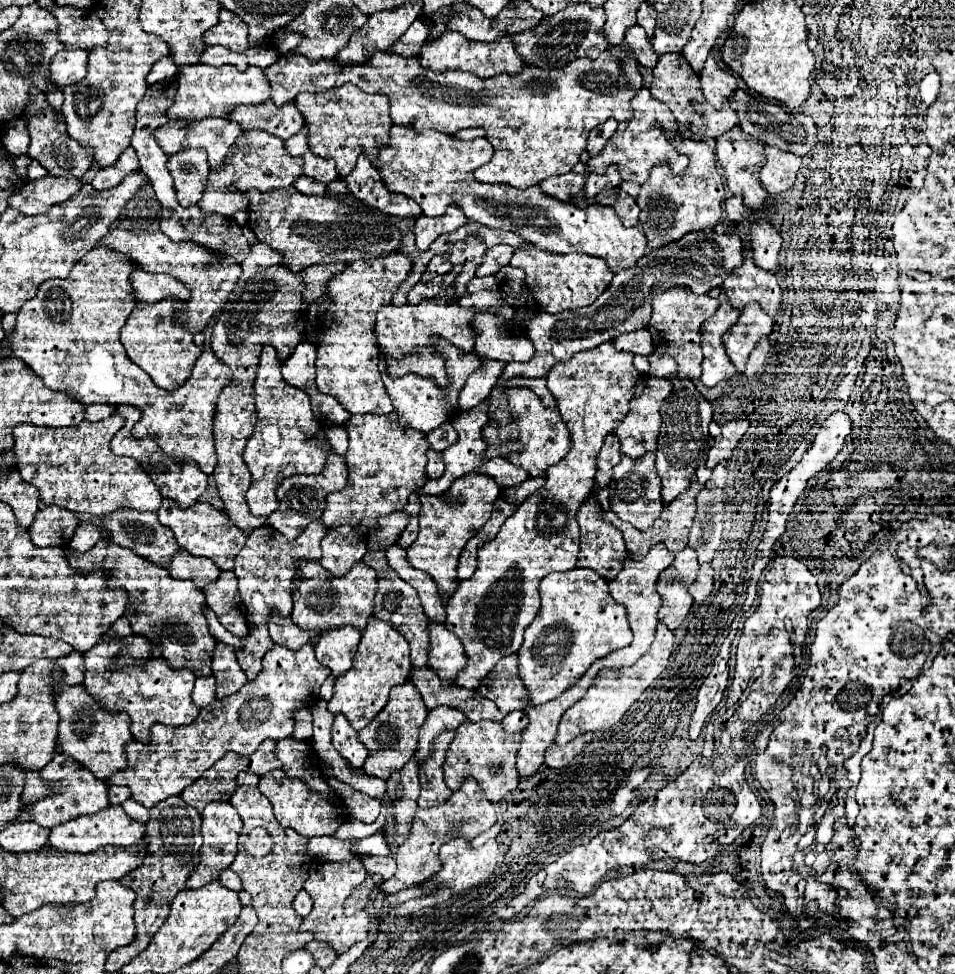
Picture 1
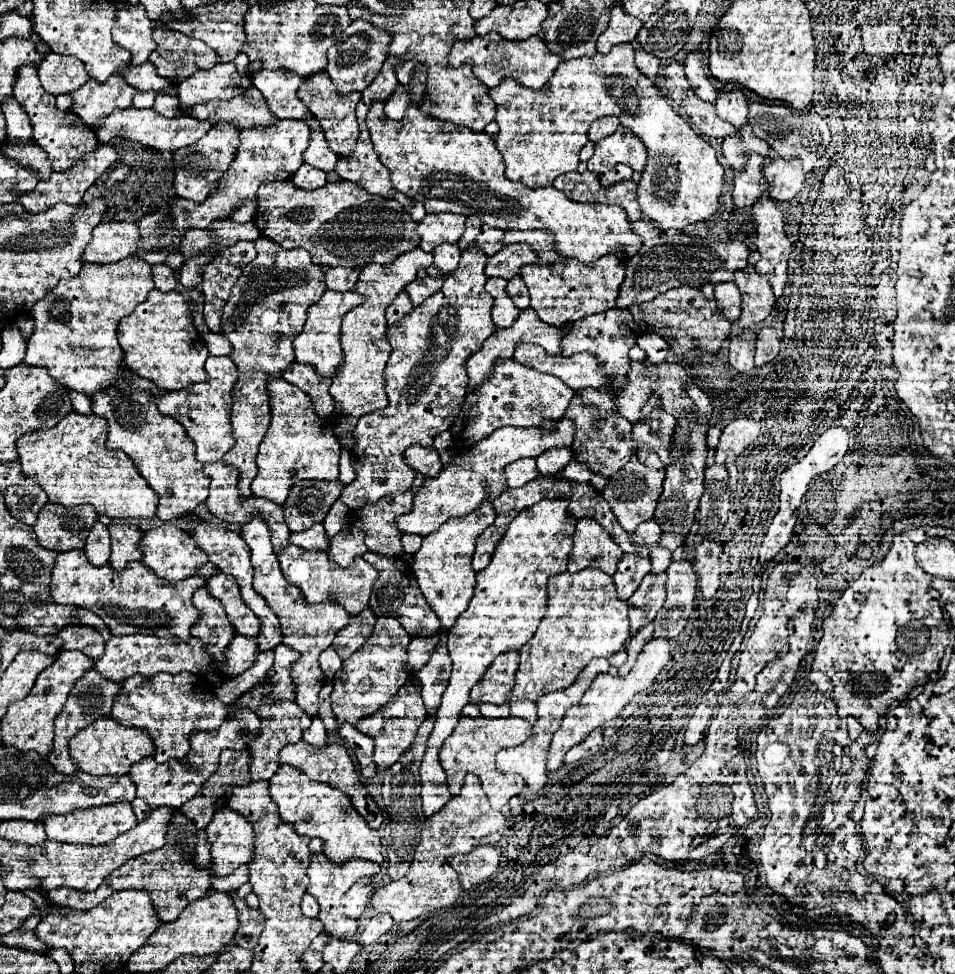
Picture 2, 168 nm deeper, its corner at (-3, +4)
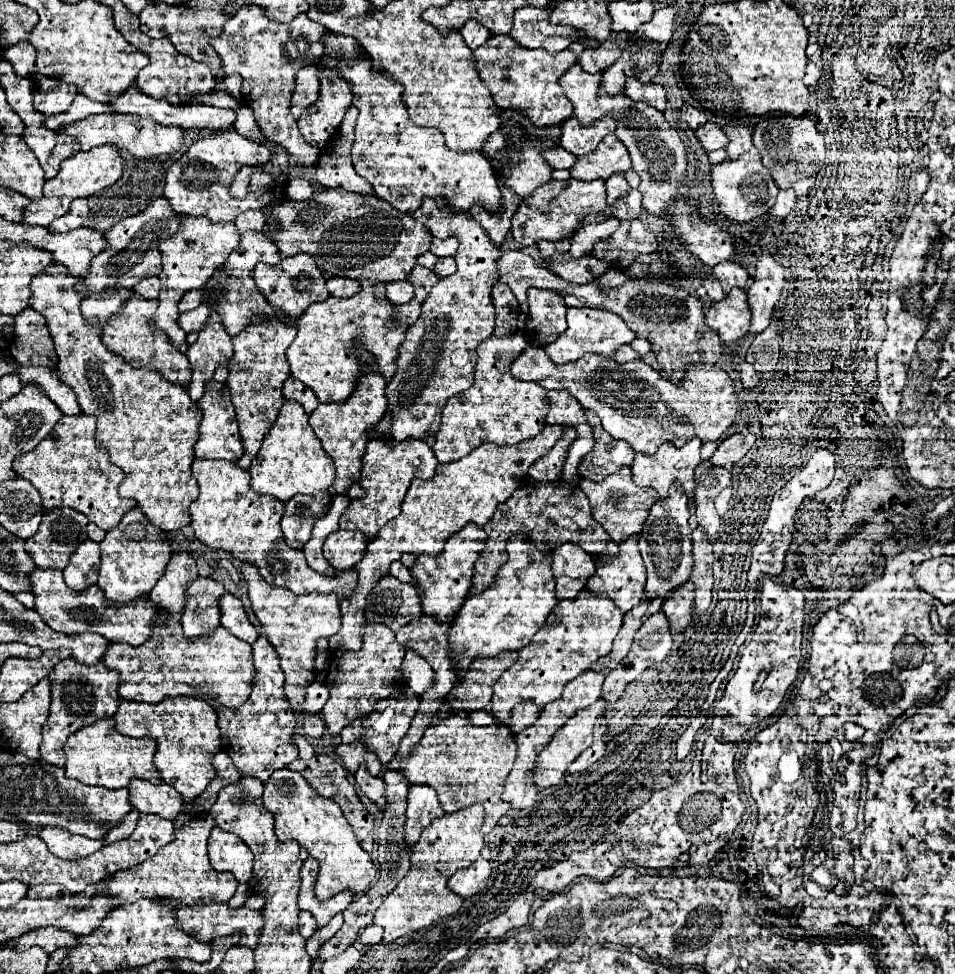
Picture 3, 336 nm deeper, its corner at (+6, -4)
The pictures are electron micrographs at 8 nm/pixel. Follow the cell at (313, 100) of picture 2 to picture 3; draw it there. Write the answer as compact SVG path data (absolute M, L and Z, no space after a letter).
M314 64L302 68L296 74L296 88L292 92L292 106L290 114L298 120L306 110L316 102L316 70Z

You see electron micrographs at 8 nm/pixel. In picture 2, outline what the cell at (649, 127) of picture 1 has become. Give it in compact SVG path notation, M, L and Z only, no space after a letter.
M619 126L615 134L599 140L595 144L595 154L587 160L587 168L597 174L605 174L617 164L627 164L635 172L641 172L647 160L647 150L643 150L643 142L631 134L625 126Z

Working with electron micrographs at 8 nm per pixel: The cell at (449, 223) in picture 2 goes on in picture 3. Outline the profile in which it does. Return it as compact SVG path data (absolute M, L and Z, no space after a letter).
M454 236L446 238L446 240L438 240L438 238L432 238L432 246L430 246L430 252L434 256L454 256L458 250L458 240Z

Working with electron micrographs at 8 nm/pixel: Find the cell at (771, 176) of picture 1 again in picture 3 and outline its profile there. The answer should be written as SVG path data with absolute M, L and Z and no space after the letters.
M790 188L780 190L774 206L770 208L770 214L772 214L772 216L778 216L778 218L784 218L784 216L788 216L788 214L792 212L794 204L796 204L796 194L794 194L794 190L790 190Z

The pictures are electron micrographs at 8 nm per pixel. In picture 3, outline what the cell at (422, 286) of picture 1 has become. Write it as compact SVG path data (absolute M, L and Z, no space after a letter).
M390 282L386 290L386 298L392 304L406 304L414 296L414 288L408 282Z

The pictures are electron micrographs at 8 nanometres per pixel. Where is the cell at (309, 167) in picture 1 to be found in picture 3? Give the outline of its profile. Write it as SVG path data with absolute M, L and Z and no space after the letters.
M250 4L242 6L226 22L222 36L210 42L224 62L224 72L236 72L242 76L244 104L254 110L262 134L268 140L284 146L290 156L302 166L314 166L314 162L318 162L320 150L316 146L310 146L302 138L296 120L290 116L290 98L294 90L296 72L322 58L326 48L322 38L326 38L326 32L328 30L324 26L312 22L304 12L298 14L292 22L282 24L268 18L266 10L262 10L260 6Z

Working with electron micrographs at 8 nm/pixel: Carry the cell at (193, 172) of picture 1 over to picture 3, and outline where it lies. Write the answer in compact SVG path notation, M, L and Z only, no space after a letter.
M224 130L194 142L180 160L176 160L166 172L164 196L172 204L174 212L188 216L208 216L212 222L230 224L238 218L238 214L246 210L260 210L268 202L274 200L274 184L268 174L254 174L250 180L250 192L244 200L234 200L228 194L230 182L240 166L256 166L272 160L272 154L266 146L258 146L248 138L240 136L236 130Z

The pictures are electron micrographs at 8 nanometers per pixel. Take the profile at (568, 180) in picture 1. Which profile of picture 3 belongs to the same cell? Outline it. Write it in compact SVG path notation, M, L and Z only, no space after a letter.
M570 178L568 182L552 180L550 184L534 190L530 198L520 202L511 220L511 234L520 246L530 246L536 244L538 240L558 242L590 222L602 222L602 220L586 220L586 216L604 214L606 208L608 204L602 180L592 180L592 182L580 182L574 178Z

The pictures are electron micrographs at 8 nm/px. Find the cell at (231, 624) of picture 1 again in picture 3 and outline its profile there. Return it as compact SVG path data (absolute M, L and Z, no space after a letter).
M224 594L222 598L220 598L220 614L222 614L222 618L220 618L220 624L230 632L230 634L234 634L236 638L240 638L240 640L246 640L246 642L256 642L256 638L258 638L258 632L256 632L256 628L252 626L252 622L248 620L248 614L246 614L246 610L244 610L244 606L242 606L242 602L238 600L238 598L234 598L232 594Z

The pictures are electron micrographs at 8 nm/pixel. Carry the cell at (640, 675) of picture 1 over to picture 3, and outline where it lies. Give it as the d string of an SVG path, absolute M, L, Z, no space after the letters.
M600 696L592 706L588 708L582 708L578 710L578 714L574 714L562 728L556 730L554 738L546 744L546 748L538 754L536 758L536 766L534 766L534 784L538 788L546 788L546 786L554 786L562 780L568 764L572 760L576 760L590 744L592 744L592 728L594 728L594 722L602 716L602 712L608 708L608 702Z

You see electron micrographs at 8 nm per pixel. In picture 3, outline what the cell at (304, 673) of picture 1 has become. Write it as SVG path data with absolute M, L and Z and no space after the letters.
M132 778L128 792L130 804L142 814L158 814L160 818L174 820L182 810L180 794L162 780L158 784L152 784L140 778Z

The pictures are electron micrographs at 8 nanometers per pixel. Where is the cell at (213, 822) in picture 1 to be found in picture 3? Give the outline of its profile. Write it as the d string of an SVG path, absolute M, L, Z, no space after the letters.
M214 826L208 838L208 858L216 872L234 872L238 882L248 882L252 876L252 852L236 834Z

